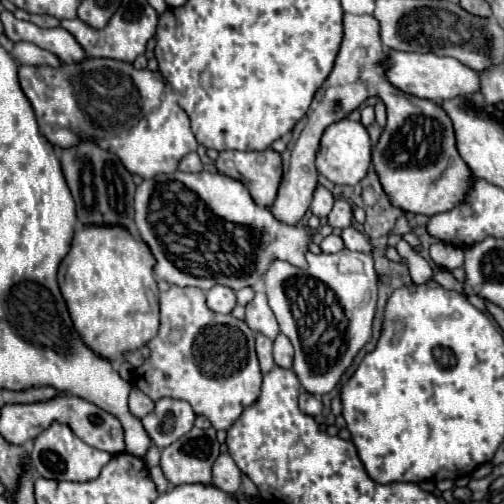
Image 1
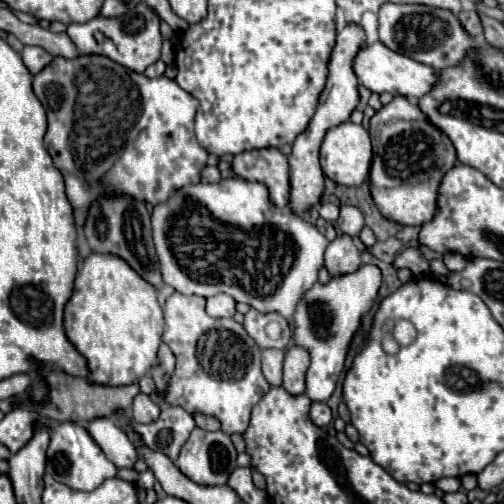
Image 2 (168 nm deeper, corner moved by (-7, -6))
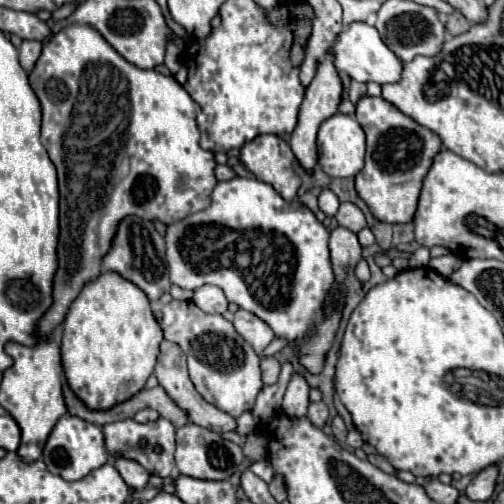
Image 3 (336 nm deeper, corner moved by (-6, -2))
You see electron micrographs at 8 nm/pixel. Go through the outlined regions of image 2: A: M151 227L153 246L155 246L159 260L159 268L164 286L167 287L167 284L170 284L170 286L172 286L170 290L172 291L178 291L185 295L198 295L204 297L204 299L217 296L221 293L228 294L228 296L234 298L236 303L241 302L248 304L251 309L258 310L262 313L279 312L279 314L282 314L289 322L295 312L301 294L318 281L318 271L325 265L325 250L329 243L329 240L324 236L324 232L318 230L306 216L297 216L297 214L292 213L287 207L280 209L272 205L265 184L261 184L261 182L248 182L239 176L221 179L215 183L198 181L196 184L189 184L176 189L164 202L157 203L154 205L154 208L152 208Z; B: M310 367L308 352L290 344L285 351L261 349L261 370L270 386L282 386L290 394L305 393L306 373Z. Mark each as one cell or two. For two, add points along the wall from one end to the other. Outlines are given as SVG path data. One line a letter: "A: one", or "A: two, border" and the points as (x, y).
A: one
B: two, border (285, 351), (282, 362), (281, 384)

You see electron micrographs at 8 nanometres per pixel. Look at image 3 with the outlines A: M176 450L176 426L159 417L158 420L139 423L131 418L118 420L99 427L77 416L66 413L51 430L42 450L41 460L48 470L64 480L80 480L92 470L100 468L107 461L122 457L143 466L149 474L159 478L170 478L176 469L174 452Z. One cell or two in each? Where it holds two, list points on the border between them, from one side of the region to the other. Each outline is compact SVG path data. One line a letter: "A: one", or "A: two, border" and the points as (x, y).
A: two, border (102, 427), (103, 445), (109, 459)

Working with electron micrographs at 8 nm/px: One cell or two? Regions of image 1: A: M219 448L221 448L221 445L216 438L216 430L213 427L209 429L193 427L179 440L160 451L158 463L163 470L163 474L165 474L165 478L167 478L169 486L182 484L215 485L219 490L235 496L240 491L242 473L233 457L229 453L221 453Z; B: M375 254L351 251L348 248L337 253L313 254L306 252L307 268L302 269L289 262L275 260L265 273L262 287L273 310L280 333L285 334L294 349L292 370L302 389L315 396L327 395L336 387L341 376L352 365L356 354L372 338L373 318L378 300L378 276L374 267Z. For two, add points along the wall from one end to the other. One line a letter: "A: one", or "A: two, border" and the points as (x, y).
A: two, border (220, 452), (212, 463), (212, 484)
B: one

